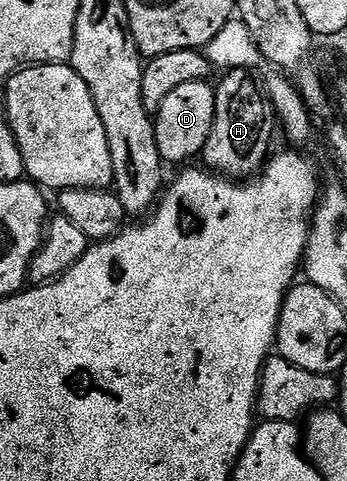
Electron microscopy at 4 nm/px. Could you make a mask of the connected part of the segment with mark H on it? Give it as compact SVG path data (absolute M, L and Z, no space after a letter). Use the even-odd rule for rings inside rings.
M232 69L216 87L216 108L214 109L214 125L210 129L210 137L206 141L202 152L203 166L207 170L233 181L248 181L259 176L264 169L264 164L270 158L272 147L272 134L278 131L278 116L276 108L263 82L255 79L253 72L248 69Z

